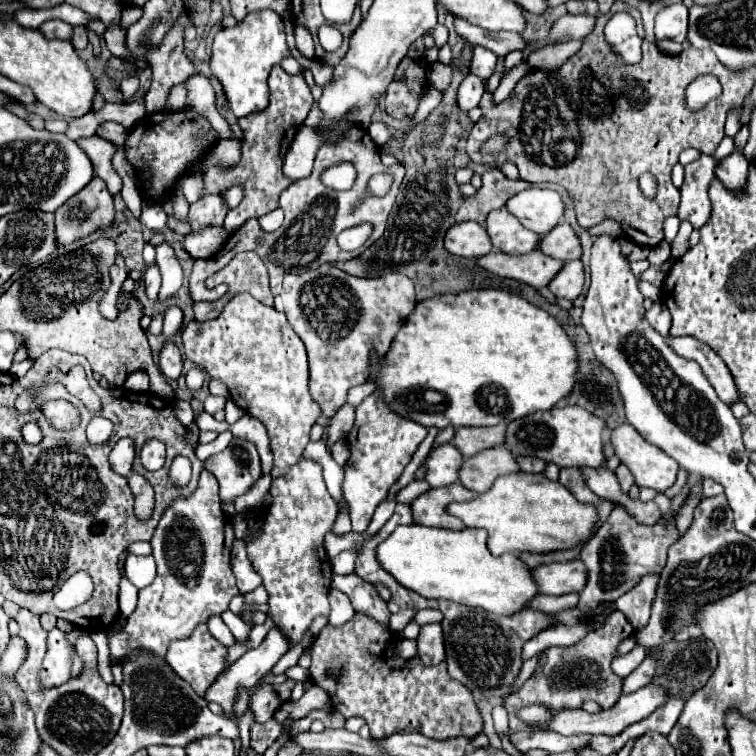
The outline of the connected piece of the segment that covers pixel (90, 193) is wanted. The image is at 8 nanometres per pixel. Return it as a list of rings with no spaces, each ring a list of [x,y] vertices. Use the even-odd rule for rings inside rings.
[[[94,176],[92,182],[76,196],[72,196],[64,206],[60,206],[54,212],[54,216],[56,216],[56,244],[66,246],[94,234],[96,230],[108,230],[110,226],[114,226],[114,200],[104,182]]]

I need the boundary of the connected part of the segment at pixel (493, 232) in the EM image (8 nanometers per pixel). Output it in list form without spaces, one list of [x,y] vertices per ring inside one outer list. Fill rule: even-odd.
[[[506,208],[488,214],[486,228],[492,244],[506,254],[528,254],[530,250],[538,248],[542,238],[540,234],[534,234],[532,230],[524,228],[518,218]]]

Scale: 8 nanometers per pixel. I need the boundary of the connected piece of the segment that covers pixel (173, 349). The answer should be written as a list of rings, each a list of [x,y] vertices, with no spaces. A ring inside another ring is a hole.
[[[164,342],[160,350],[160,370],[168,380],[178,380],[182,374],[182,352],[174,342]]]

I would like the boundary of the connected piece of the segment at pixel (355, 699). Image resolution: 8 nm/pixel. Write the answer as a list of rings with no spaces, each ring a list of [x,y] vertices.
[[[356,612],[356,616],[346,622],[344,626],[330,626],[326,624],[320,632],[320,636],[310,646],[312,666],[310,666],[310,678],[316,686],[324,688],[326,694],[332,698],[332,708],[337,710],[344,718],[360,716],[366,720],[370,728],[372,738],[384,738],[390,734],[404,734],[404,732],[418,732],[434,740],[448,740],[464,736],[472,740],[478,736],[484,728],[484,720],[472,700],[472,694],[462,682],[456,682],[448,678],[446,662],[438,666],[424,666],[420,658],[404,660],[396,652],[394,634],[388,626],[382,626],[374,618]]]

